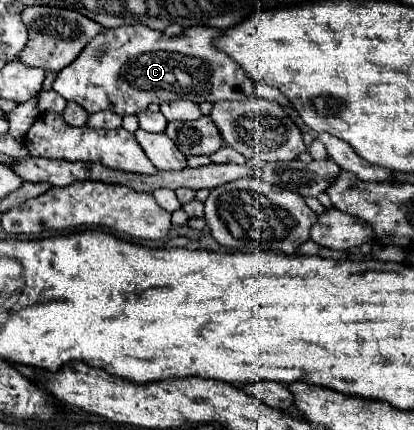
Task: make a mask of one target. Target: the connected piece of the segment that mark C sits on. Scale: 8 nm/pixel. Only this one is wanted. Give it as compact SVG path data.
M139 23L103 29L103 33L89 41L77 61L57 73L53 89L89 113L109 109L123 117L145 111L149 103L161 105L173 99L217 103L221 99L249 97L253 95L253 81L227 53L215 47L215 39L221 35L221 29L189 27L177 37L167 37Z

